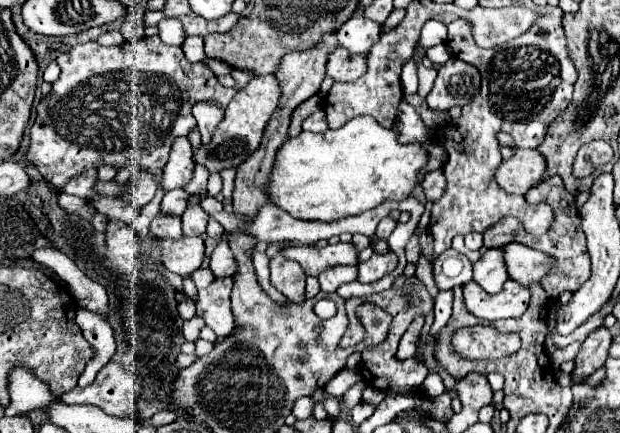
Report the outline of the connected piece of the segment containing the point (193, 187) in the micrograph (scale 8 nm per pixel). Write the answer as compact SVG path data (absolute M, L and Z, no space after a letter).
M195 165L195 177L193 177L193 181L189 183L189 185L185 185L183 189L187 191L187 193L199 193L199 195L207 195L207 179L209 179L209 171L205 169L205 167L201 167L201 165Z

